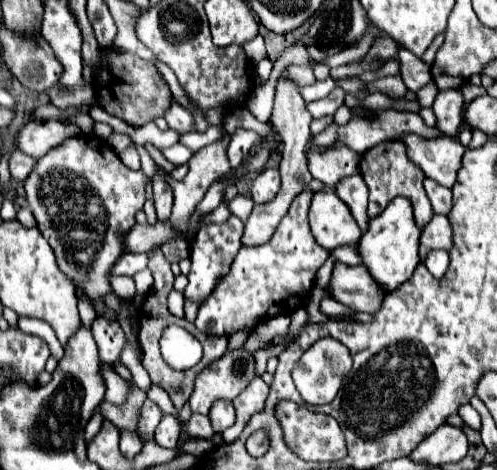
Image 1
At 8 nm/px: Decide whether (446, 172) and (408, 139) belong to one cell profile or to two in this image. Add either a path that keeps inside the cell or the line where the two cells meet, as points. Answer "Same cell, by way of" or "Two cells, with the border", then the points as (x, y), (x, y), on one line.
Same cell, by way of (437, 173)

